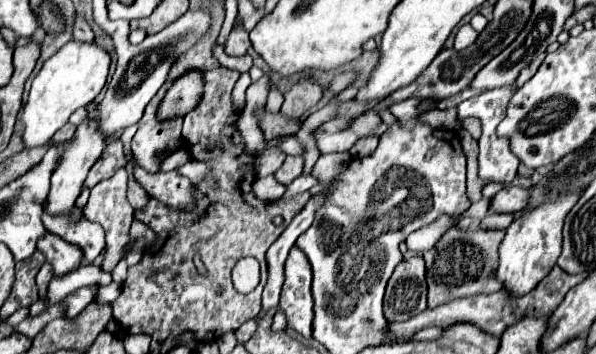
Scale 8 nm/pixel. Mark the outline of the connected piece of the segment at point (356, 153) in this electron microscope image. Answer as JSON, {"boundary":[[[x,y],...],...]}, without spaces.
{"boundary":[[[369,135],[359,139],[353,147],[351,147],[351,155],[353,157],[363,157],[363,155],[371,155],[379,145],[379,137],[377,135]]]}

